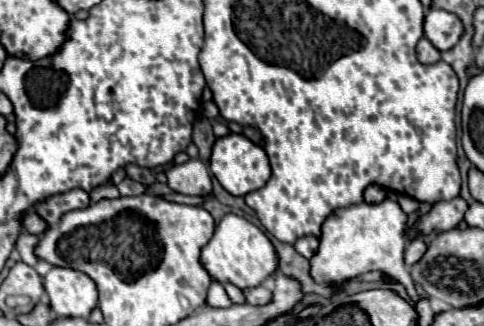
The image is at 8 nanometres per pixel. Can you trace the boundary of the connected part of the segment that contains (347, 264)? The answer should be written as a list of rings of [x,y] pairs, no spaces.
[[[385,198],[379,204],[351,204],[345,208],[337,208],[333,214],[327,216],[327,220],[321,226],[319,248],[309,260],[311,278],[317,284],[327,284],[327,282],[341,282],[347,278],[355,278],[369,270],[383,270],[395,280],[403,282],[411,298],[415,300],[417,292],[413,280],[409,276],[405,262],[401,260],[407,242],[405,228],[407,228],[407,216],[401,210],[401,206],[391,198]]]

